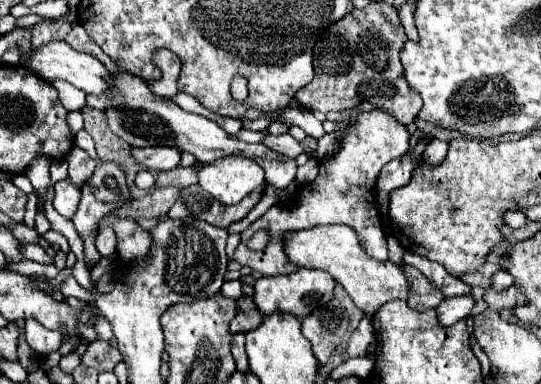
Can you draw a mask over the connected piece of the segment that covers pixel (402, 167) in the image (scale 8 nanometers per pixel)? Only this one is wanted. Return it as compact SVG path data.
M419 140L419 144L405 156L397 158L397 160L391 160L389 164L383 166L379 178L377 178L377 202L379 202L379 210L383 214L383 218L387 218L387 202L389 202L389 194L407 184L411 174L413 174L413 168L417 166L417 162L421 160L421 154L425 150L425 142Z

